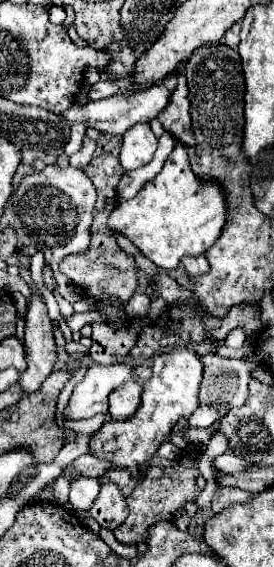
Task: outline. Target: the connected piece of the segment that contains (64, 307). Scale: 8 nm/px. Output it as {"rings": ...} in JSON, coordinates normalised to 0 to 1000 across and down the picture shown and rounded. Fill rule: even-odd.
{"rings":[[[201,501],[201,510],[193,513],[193,520],[201,522],[223,557],[245,564],[270,554],[270,545],[259,534],[248,534],[223,520],[215,520],[208,501]]]}

